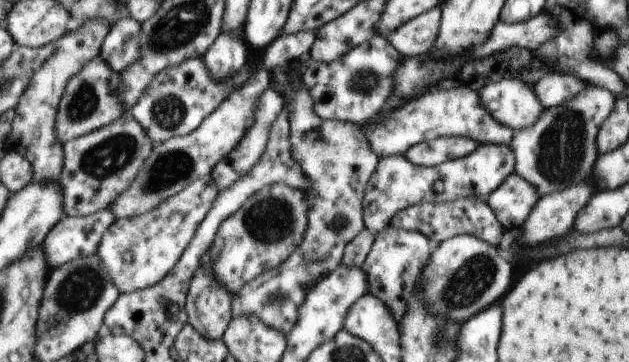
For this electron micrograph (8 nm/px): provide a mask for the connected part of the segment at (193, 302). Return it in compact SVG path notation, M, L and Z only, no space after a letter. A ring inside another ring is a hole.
M210 250L200 258L199 266L191 275L190 291L186 302L188 322L208 339L221 339L230 324L231 294L212 275Z

